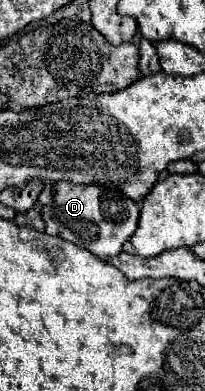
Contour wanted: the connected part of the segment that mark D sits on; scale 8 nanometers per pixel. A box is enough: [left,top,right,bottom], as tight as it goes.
[41,181,139,257]

